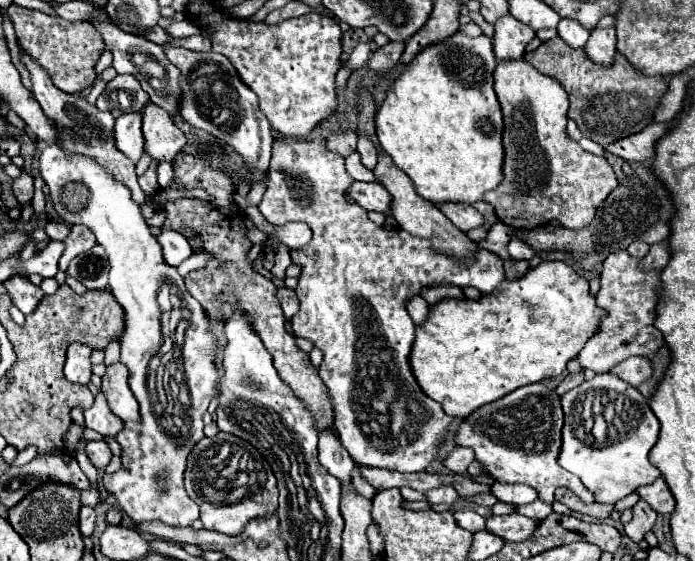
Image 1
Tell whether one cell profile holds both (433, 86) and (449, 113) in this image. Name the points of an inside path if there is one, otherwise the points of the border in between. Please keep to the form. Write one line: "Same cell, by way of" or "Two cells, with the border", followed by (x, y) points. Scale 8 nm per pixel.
Same cell, by way of (439, 102)

